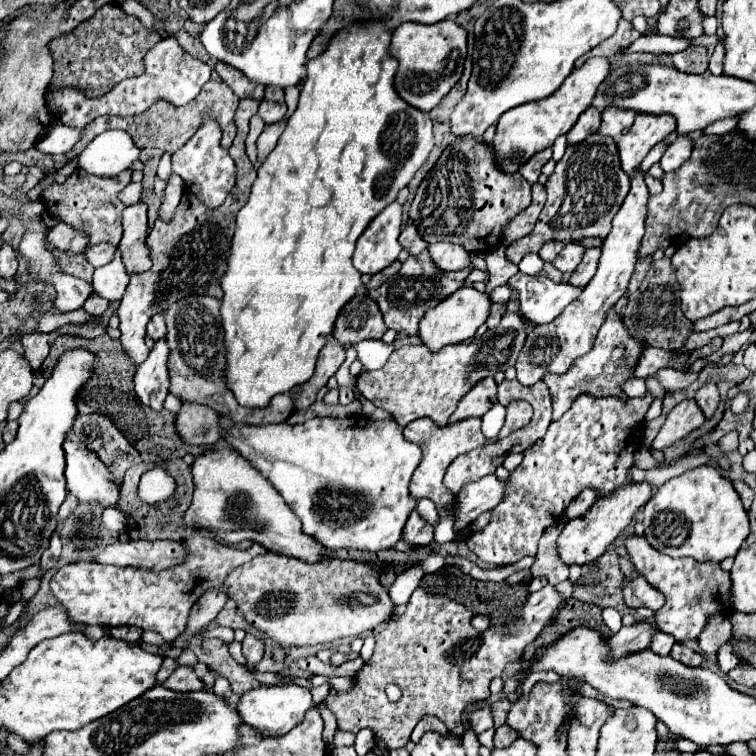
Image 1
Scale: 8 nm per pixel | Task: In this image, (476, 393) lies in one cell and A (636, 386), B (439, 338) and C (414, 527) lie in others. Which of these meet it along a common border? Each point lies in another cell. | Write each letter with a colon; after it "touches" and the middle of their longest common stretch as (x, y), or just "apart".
A: apart
B: apart
C: apart

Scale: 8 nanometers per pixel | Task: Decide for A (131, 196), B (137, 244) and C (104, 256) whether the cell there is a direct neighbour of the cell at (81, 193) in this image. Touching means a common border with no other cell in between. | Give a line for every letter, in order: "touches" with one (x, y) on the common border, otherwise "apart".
A: touches (119, 192)
B: touches (121, 226)
C: touches (101, 242)

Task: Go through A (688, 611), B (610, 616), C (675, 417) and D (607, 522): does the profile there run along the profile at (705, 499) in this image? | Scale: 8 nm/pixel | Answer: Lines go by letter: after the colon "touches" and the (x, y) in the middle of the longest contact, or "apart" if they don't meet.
A: touches (676, 557)
B: apart
C: apart
D: touches (647, 501)

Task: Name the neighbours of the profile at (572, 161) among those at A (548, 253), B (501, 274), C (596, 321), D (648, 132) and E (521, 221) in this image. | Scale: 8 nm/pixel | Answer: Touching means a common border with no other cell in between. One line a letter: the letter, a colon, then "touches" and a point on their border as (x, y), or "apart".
A: touches (550, 241)
B: touches (507, 258)
C: touches (618, 209)
D: touches (618, 157)
E: touches (536, 221)

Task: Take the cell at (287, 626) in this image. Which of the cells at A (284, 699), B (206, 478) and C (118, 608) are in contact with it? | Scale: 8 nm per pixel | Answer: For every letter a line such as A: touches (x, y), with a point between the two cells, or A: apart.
A: apart
B: touches (296, 557)
C: touches (237, 567)

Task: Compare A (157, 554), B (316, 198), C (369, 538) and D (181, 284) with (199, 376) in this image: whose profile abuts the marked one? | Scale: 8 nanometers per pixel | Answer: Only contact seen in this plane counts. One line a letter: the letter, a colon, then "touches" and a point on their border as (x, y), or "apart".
A: apart
B: touches (224, 369)
C: touches (250, 424)
D: touches (190, 295)

